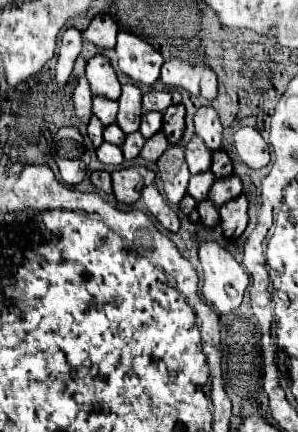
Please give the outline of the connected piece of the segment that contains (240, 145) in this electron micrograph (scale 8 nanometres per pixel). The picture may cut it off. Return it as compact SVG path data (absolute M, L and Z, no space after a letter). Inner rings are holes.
M239 128L235 132L235 148L249 168L263 168L269 164L269 144L255 128Z

